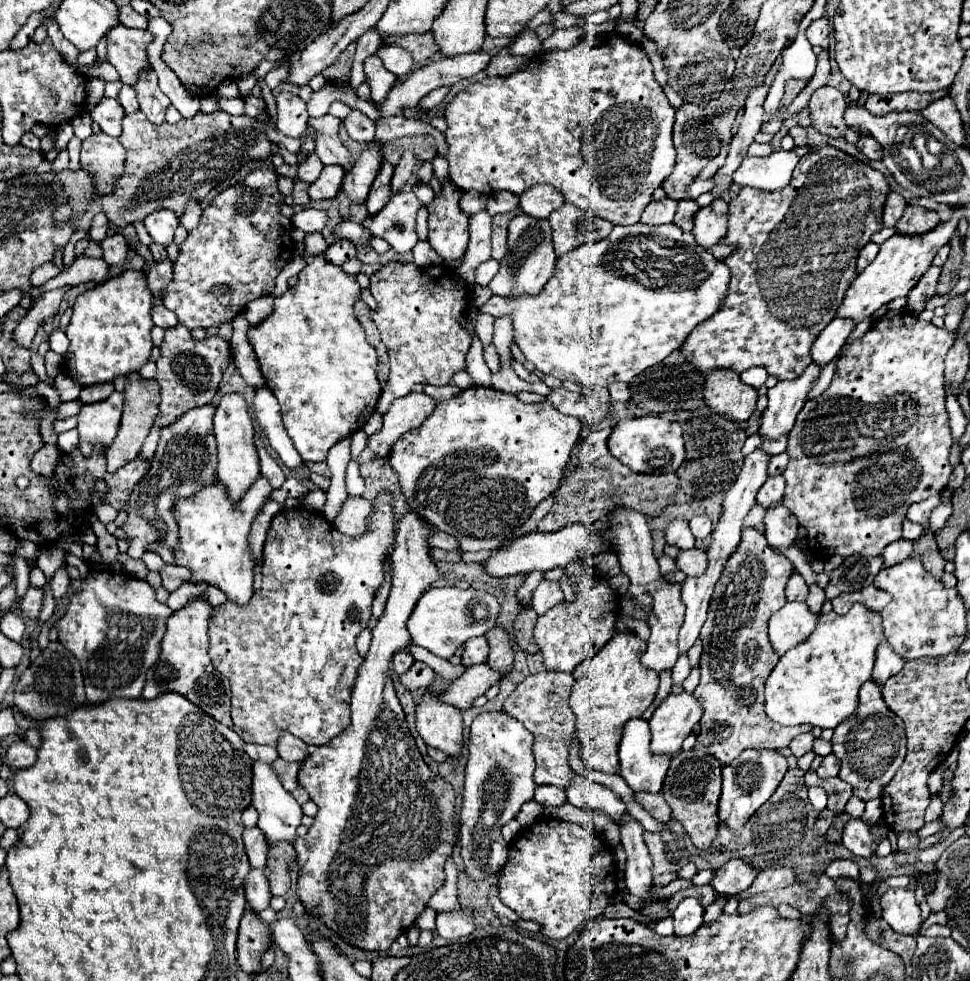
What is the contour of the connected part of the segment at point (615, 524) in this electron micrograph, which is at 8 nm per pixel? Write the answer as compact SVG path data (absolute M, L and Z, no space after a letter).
M614 509L610 513L610 535L614 549L618 553L618 561L622 571L630 577L630 587L626 595L634 597L638 603L644 605L650 617L650 639L648 639L648 649L642 655L642 665L654 671L668 671L674 667L678 659L678 629L682 627L684 621L684 605L680 599L682 583L668 583L660 571L658 571L658 561L652 555L652 537L648 529L646 515L630 509Z

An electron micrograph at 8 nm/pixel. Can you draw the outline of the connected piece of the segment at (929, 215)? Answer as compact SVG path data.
M908 205L902 219L896 223L896 231L916 235L916 233L934 229L938 225L938 221L940 221L940 217L936 211L920 207L920 205Z

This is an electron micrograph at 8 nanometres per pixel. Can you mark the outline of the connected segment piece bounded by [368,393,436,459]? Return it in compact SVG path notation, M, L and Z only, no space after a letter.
M408 393L406 397L396 399L390 411L384 415L382 429L368 437L368 449L376 459L384 459L390 455L394 443L408 433L410 429L418 427L426 415L436 407L436 399L424 393Z

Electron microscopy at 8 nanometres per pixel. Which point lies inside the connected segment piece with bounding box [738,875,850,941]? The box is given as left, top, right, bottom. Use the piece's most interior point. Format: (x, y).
(809, 898)

